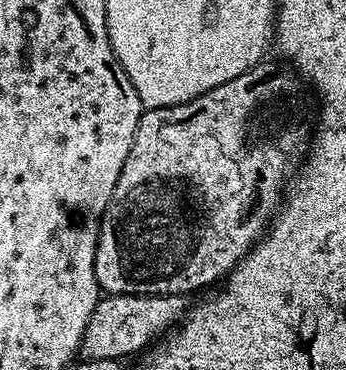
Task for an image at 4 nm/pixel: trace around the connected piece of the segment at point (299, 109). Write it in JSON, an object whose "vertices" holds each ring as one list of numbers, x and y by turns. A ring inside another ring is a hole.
{"vertices":[[262,61,256,67,252,67,250,71,239,73,239,77,231,77,231,81,227,81,183,105,151,107,142,114,131,145,131,153,127,153,123,173,119,173,115,193,111,193,111,201,101,218,101,232,95,249,95,277,97,286,105,295,188,296,189,291,197,291,200,287,209,287,213,282,216,284,218,281,224,280,235,264,263,238,287,187,287,176,290,174,289,159,295,158,297,154,300,156,303,148,311,139,311,123,305,120,305,95,301,92,302,80,297,72,288,66,282,65,280,62,277,62,278,64,269,62]]}

